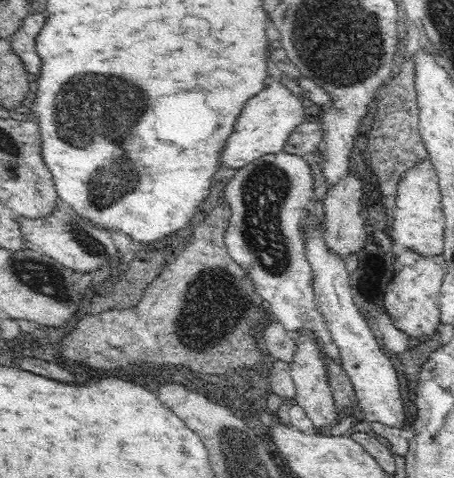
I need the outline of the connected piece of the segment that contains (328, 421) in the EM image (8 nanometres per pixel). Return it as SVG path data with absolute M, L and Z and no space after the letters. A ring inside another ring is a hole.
M299 332L297 336L297 348L294 361L290 365L292 379L296 386L296 404L304 408L306 415L312 420L317 432L331 435L331 429L337 424L339 411L335 407L335 400L331 393L331 386L327 381L326 362L323 362L323 354L319 350L319 343L311 338L310 334Z

